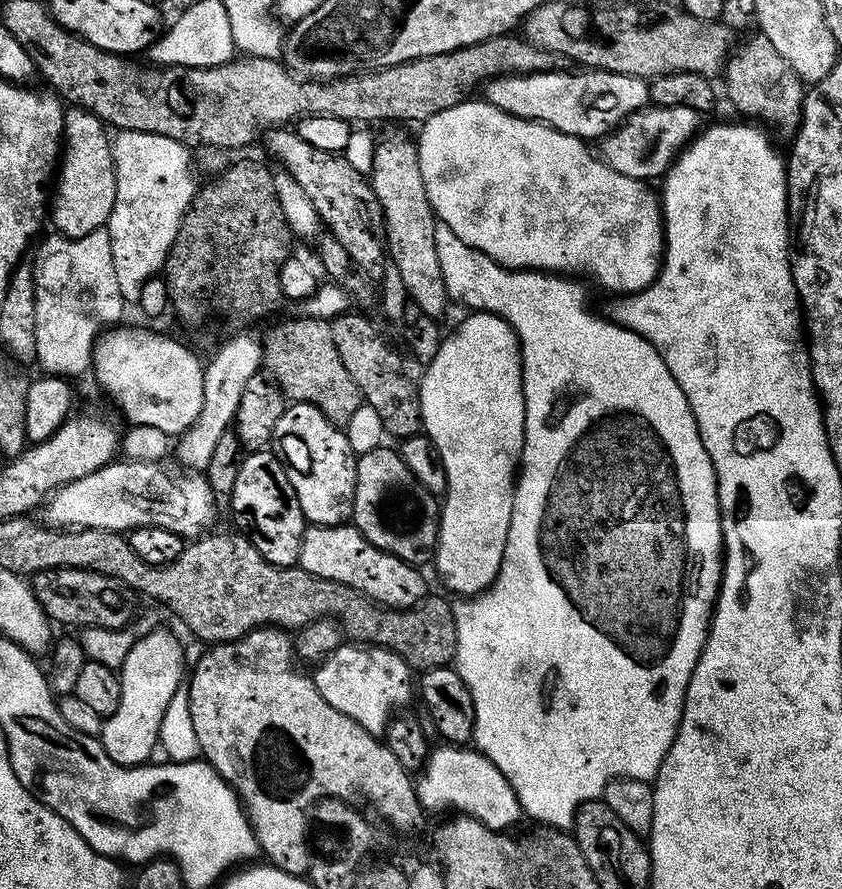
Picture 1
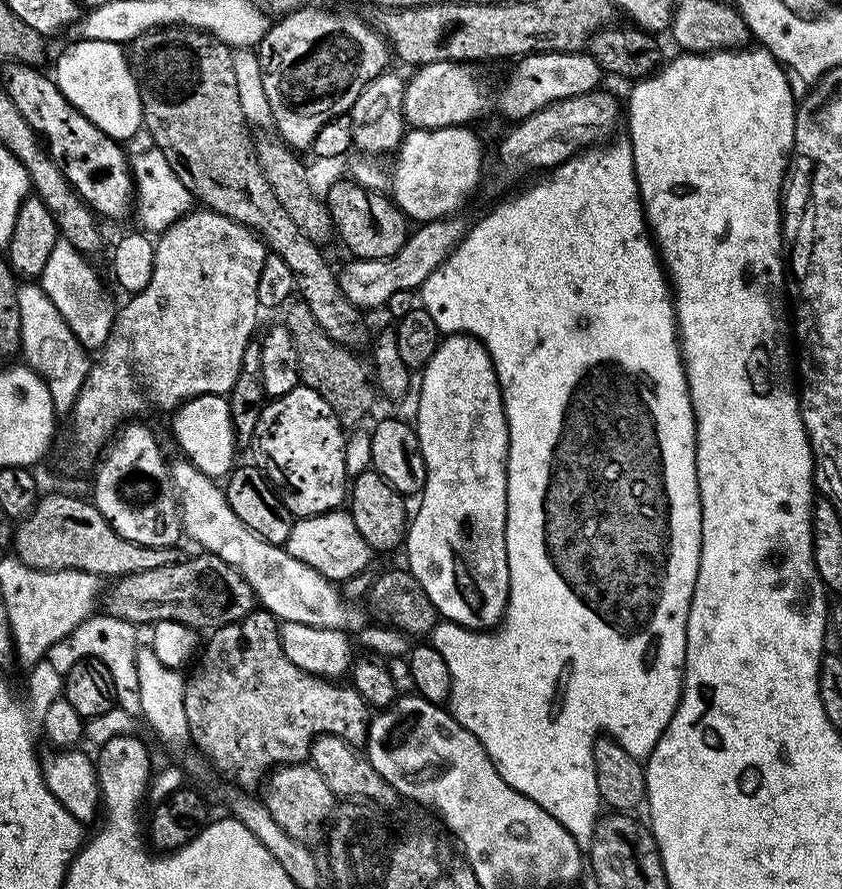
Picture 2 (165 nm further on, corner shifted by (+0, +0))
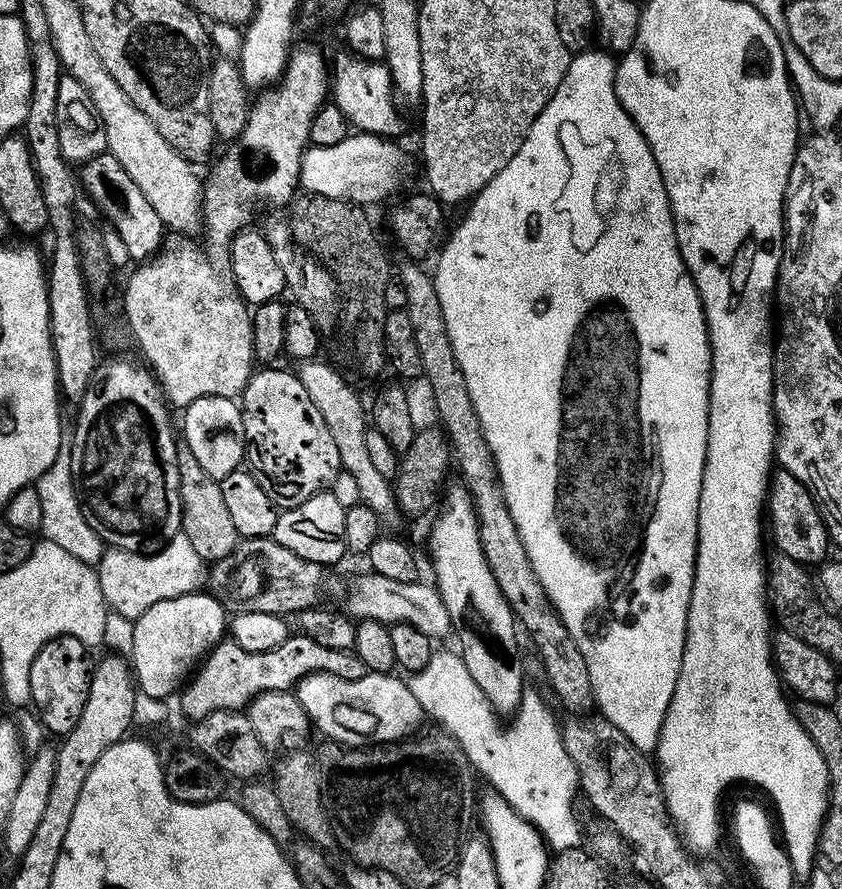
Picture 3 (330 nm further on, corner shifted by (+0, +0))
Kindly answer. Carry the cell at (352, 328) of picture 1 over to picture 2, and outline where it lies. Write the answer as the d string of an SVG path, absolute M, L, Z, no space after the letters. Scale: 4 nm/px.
M162 27L153 28L152 31L144 32L136 40L132 41L130 47L127 49L126 55L128 63L132 66L132 73L136 75L136 85L140 87L140 101L142 102L142 114L144 115L143 127L148 128L148 132L152 135L151 143L158 150L162 150L162 154L166 154L166 162L170 162L170 170L174 170L174 174L178 174L182 186L186 186L186 190L190 190L190 194L203 207L211 208L212 211L222 214L226 218L230 218L234 222L244 224L247 228L251 228L265 245L276 255L282 258L282 262L286 262L286 266L290 266L290 270L296 276L295 291L298 296L305 300L313 311L314 318L318 320L319 326L326 332L330 339L342 345L344 348L351 348L353 350L359 349L359 344L364 339L369 339L368 328L364 325L361 309L354 307L340 290L337 273L328 266L324 261L324 256L321 247L313 242L310 238L306 238L306 234L302 234L302 230L298 230L298 226L294 226L294 218L290 218L290 214L286 214L286 210L282 206L282 202L278 202L278 198L274 198L274 190L270 190L270 182L266 182L266 174L262 174L262 166L258 166L256 161L256 154L254 151L253 139L249 136L249 123L244 119L241 103L238 102L237 79L234 78L234 64L232 62L233 49L225 45L218 38L212 36L208 32L201 32L198 29L186 27Z

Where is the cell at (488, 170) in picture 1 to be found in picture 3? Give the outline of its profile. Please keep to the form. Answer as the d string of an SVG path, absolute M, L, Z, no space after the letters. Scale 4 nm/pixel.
M350 134L334 146L312 146L300 160L300 188L328 198L351 200L370 206L384 200L396 188L404 160L391 139L371 134Z

